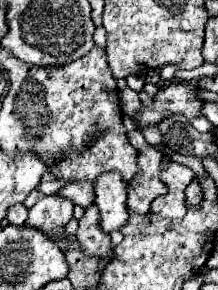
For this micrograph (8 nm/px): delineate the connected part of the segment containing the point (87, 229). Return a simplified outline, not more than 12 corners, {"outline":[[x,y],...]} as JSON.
{"outline":[[86,208],[76,238],[84,254],[110,256],[112,242],[96,226],[100,210]]}

